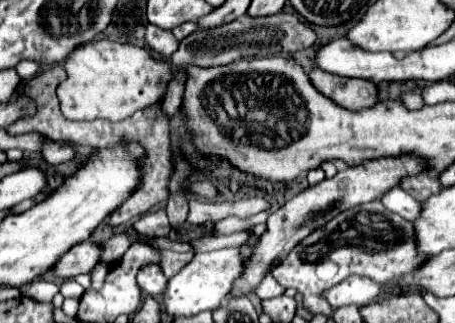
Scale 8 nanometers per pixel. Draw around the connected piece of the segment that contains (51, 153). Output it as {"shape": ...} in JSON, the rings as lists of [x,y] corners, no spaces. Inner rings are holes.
{"shape":[[[45,137],[43,145],[41,145],[41,153],[43,153],[43,159],[45,159],[47,163],[51,163],[51,165],[65,163],[65,161],[73,159],[73,155],[75,155],[73,147],[63,145],[63,143],[55,143],[55,141],[51,141],[49,137]]]}

